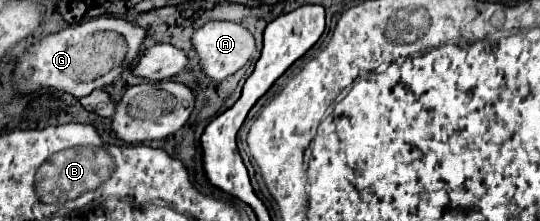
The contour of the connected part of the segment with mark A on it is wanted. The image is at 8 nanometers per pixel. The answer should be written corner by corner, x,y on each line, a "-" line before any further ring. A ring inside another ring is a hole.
206,22
202,28
198,28
192,34
192,48
198,52
200,56
200,70
212,80
212,82
220,82
226,76
234,74
236,70
240,70
254,52
254,38
252,34
236,24
236,22

